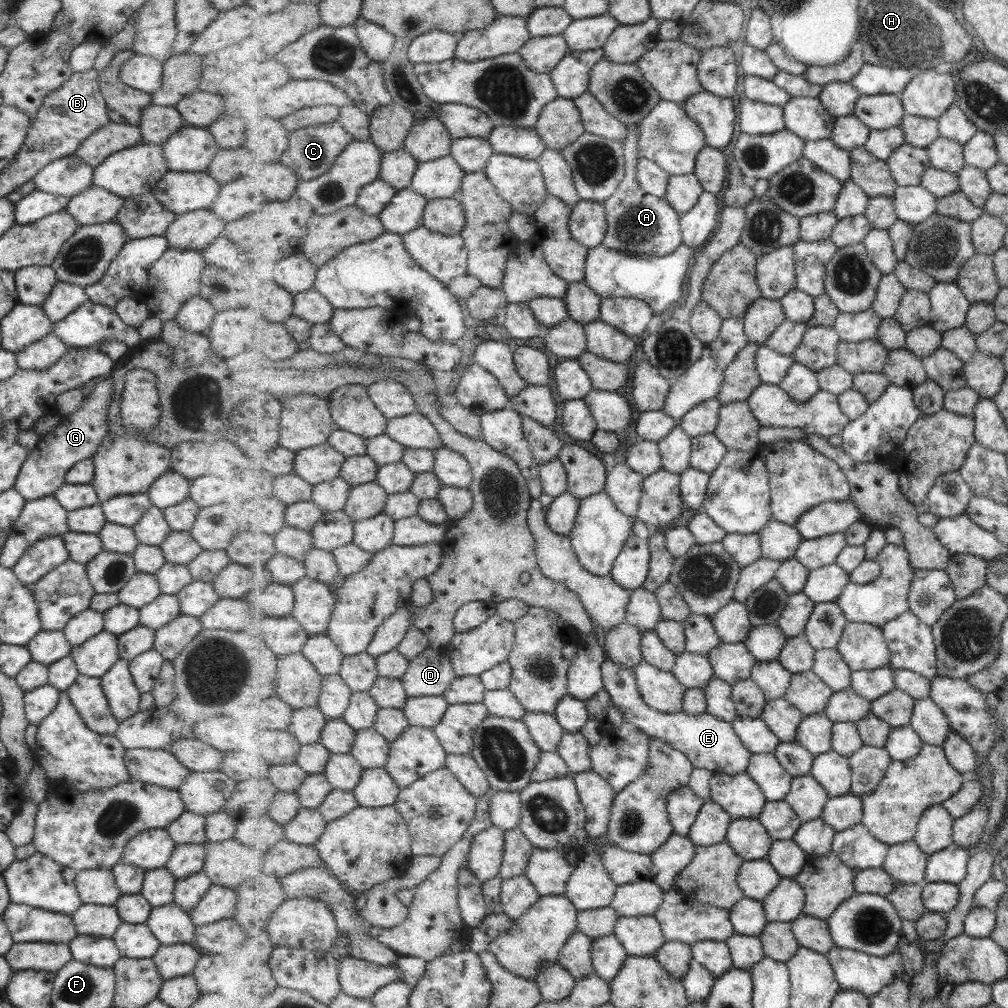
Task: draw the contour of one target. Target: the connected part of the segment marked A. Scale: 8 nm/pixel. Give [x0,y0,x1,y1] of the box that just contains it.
[602,125,684,256]

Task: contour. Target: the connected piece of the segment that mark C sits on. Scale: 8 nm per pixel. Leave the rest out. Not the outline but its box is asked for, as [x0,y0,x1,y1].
[280,121,354,181]

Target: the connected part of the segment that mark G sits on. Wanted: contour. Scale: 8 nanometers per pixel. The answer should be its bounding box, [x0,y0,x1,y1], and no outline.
[13,375,113,501]

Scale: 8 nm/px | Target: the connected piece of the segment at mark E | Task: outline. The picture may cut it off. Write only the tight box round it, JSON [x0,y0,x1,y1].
[602,656,751,774]

